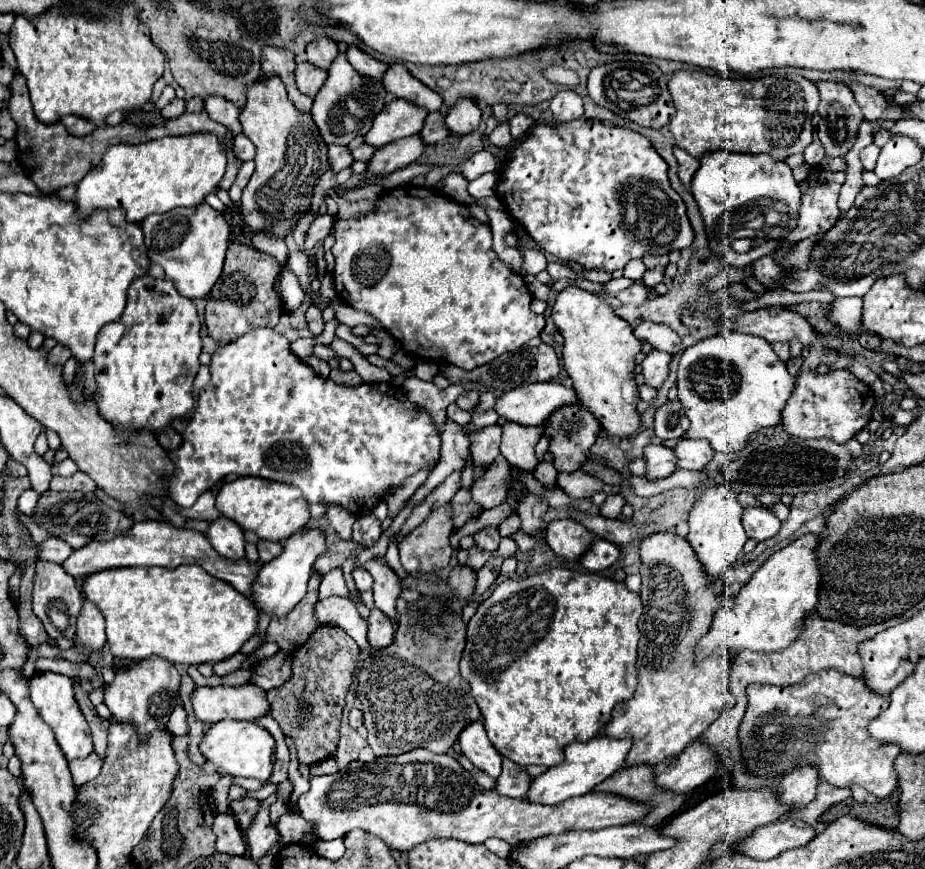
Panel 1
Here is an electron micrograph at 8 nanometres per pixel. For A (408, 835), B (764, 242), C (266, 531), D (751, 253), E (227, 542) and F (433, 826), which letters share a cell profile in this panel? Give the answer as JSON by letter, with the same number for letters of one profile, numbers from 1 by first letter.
{"A":1,"B":2,"C":3,"D":2,"E":4,"F":1}

